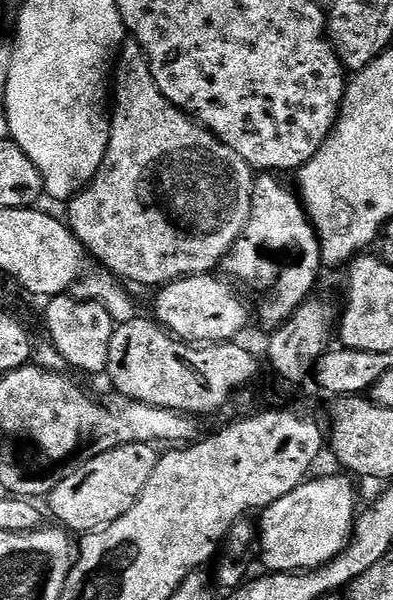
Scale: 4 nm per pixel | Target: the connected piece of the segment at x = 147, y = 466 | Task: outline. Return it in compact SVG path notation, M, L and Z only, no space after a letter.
M125 444L105 453L92 455L93 458L83 463L79 468L69 473L65 478L57 480L52 490L46 495L50 512L61 524L75 522L75 528L79 534L88 534L97 531L113 521L117 521L135 504L143 486L154 472L159 459L158 452L149 444Z

